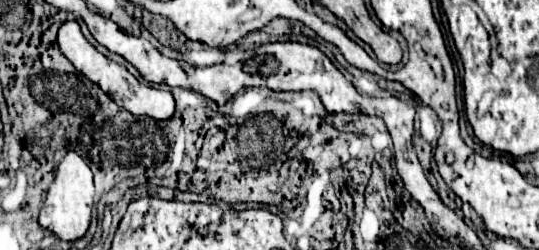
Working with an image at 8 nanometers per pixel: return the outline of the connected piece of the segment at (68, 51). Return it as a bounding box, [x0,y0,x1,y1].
[57,21,175,119]

